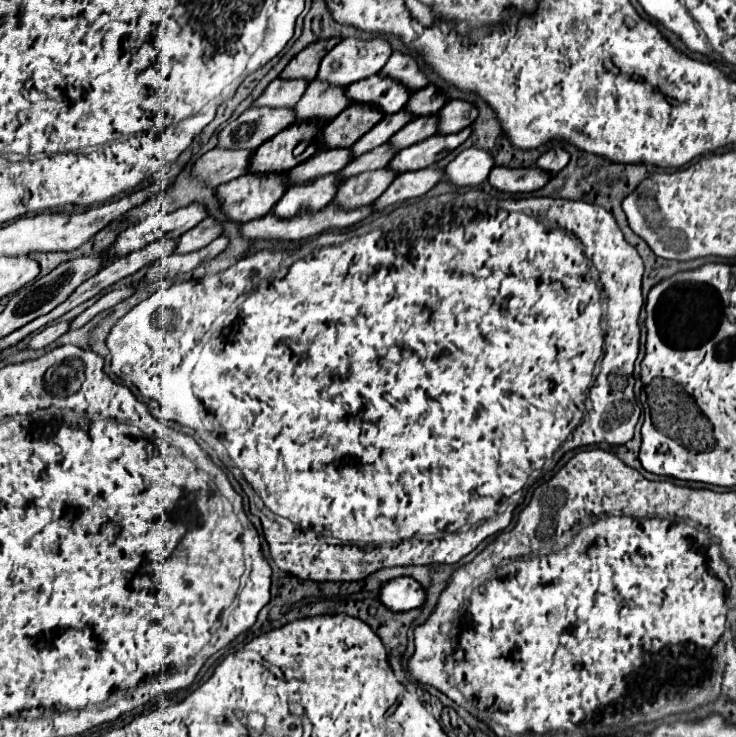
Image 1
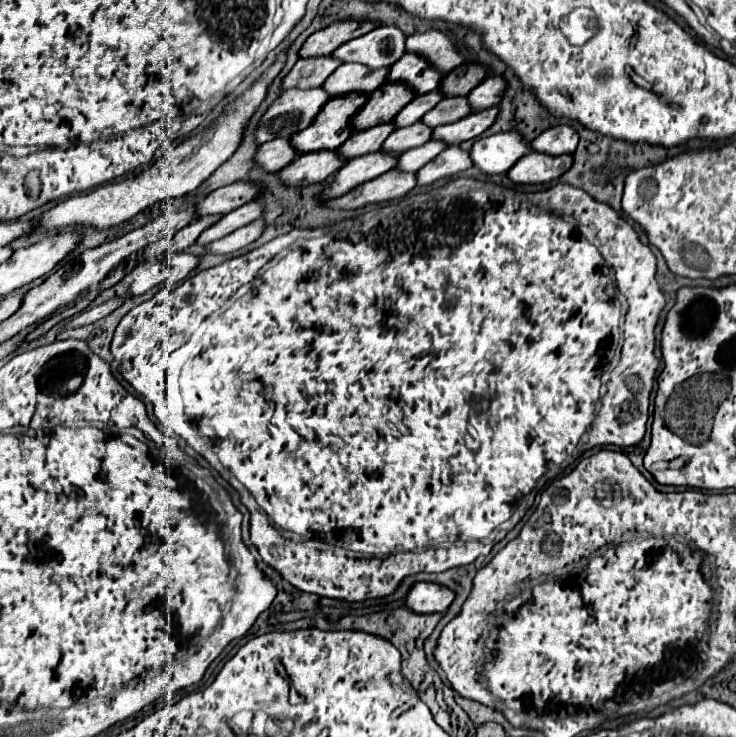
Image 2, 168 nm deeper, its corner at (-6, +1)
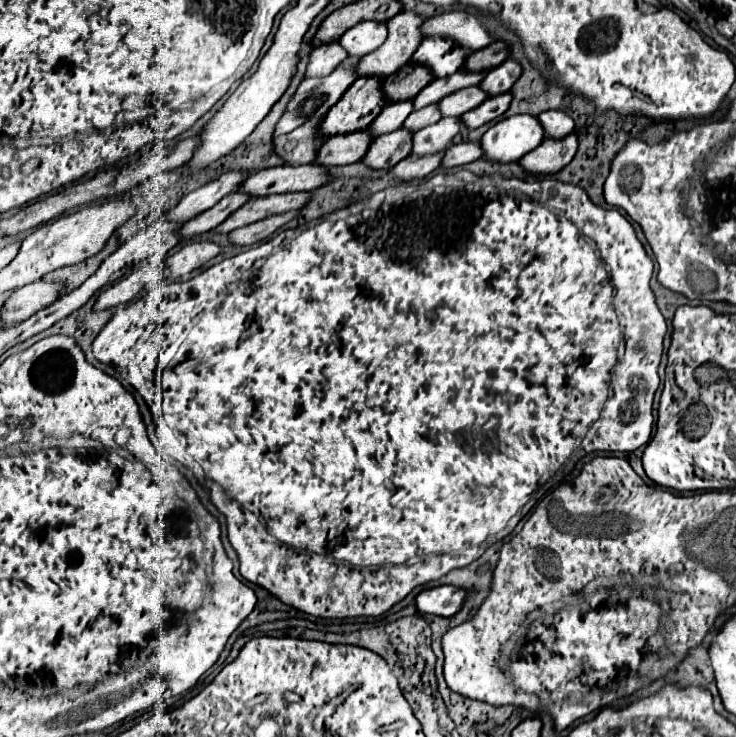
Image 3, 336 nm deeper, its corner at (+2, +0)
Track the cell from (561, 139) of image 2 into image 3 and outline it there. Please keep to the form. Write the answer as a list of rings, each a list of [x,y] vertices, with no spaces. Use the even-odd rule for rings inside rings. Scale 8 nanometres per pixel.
[[[548,110],[548,112],[542,112],[538,116],[538,122],[540,126],[544,128],[544,136],[546,138],[566,138],[574,132],[574,122],[568,114],[564,114],[562,110]]]

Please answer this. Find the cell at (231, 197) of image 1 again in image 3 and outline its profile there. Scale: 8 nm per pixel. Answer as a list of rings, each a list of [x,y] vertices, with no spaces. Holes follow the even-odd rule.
[[[366,130],[352,132],[346,136],[332,136],[318,150],[314,164],[332,168],[332,166],[344,166],[344,164],[358,162],[366,154],[366,148],[370,146],[370,142],[372,142],[372,138],[366,136]]]

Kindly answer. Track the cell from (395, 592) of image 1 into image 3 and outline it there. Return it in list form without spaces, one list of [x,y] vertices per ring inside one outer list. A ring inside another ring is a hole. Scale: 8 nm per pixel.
[[[436,586],[422,590],[416,596],[416,608],[422,614],[436,616],[454,616],[466,600],[466,592],[458,586]]]

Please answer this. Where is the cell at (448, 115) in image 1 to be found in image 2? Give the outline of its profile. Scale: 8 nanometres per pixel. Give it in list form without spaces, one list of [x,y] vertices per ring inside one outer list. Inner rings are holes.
[[[492,75],[486,77],[474,91],[470,91],[468,101],[472,111],[480,111],[484,107],[492,107],[498,105],[502,101],[502,95],[506,91],[506,79],[502,75]]]

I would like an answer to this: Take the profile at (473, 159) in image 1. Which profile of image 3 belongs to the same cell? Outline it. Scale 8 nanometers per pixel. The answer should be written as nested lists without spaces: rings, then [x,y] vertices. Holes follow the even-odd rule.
[[[510,116],[496,122],[480,138],[484,158],[492,162],[518,162],[544,138],[542,126],[534,116]]]

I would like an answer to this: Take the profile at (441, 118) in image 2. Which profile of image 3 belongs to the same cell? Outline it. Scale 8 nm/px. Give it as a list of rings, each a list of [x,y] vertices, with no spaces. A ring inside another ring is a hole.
[[[468,86],[462,88],[446,98],[442,98],[438,102],[438,110],[442,112],[442,116],[462,116],[464,112],[476,108],[478,104],[482,104],[486,100],[486,92],[482,92],[478,86]]]

